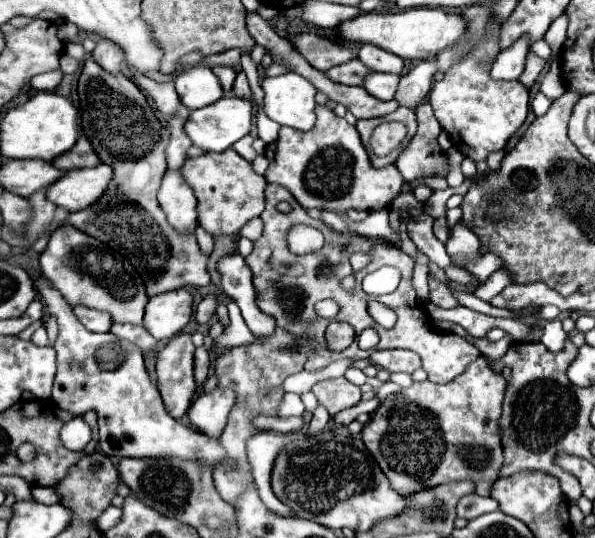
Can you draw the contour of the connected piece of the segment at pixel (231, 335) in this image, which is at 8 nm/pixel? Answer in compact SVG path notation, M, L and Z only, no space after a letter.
M228 301L228 317L230 317L230 329L222 335L218 335L216 343L224 345L224 347L238 347L238 345L250 345L256 343L256 337L250 333L250 329L246 327L238 305L234 305L232 301Z

